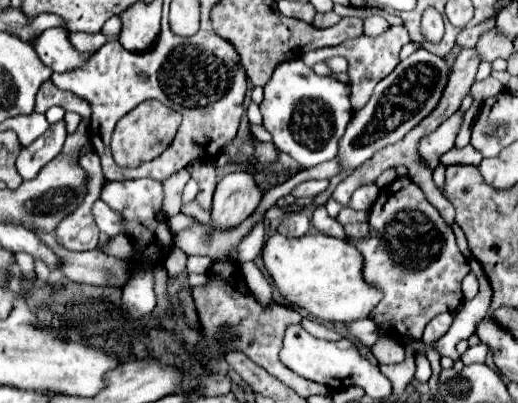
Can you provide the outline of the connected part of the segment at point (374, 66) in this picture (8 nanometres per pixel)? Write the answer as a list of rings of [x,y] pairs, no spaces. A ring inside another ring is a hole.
[[[391,26],[383,36],[379,38],[369,38],[369,36],[359,36],[355,40],[347,40],[339,46],[333,48],[319,48],[315,52],[307,52],[303,56],[303,62],[307,66],[313,66],[313,60],[327,60],[333,56],[345,56],[349,60],[349,76],[351,76],[351,104],[355,110],[363,108],[363,104],[367,104],[367,100],[371,98],[371,92],[375,88],[375,84],[385,78],[397,64],[399,64],[399,50],[409,42],[409,34],[403,26]]]

